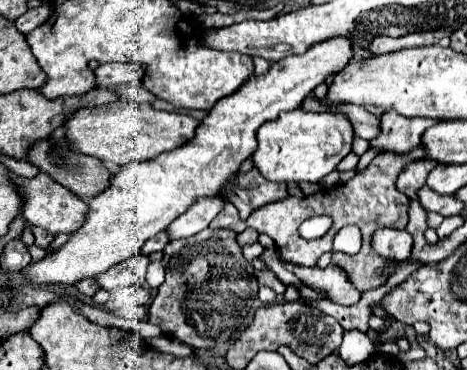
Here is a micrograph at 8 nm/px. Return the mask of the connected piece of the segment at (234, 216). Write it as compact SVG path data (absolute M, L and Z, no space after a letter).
M227 201L225 205L223 205L223 211L211 221L211 225L209 225L211 229L235 229L237 233L241 233L241 231L245 231L245 223L239 219L239 213L237 213L237 209Z

